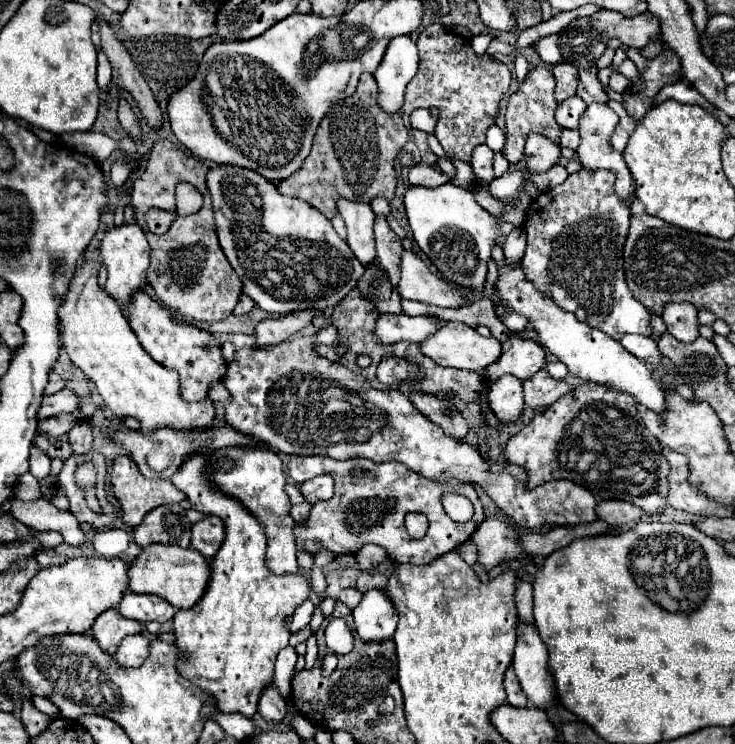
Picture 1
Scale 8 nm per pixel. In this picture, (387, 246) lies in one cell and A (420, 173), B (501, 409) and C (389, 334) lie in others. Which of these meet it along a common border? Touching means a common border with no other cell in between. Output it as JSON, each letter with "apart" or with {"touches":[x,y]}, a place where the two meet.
{"A":"apart","B":"apart","C":"apart"}

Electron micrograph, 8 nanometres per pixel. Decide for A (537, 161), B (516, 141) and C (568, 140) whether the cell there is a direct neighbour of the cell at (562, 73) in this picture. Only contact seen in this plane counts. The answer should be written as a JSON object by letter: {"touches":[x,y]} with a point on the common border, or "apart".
{"A":"apart","B":{"touches":[554,84]},"C":"apart"}

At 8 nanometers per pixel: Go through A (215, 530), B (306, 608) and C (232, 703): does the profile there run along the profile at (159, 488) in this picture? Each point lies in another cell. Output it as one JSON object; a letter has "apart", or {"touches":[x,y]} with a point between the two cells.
{"A":"apart","B":"apart","C":{"touches":[178,488]}}

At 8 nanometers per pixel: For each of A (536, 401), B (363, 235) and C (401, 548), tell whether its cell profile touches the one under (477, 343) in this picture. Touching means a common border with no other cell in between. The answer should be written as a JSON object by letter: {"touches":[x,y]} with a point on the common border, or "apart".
{"A":"apart","B":"apart","C":"apart"}

